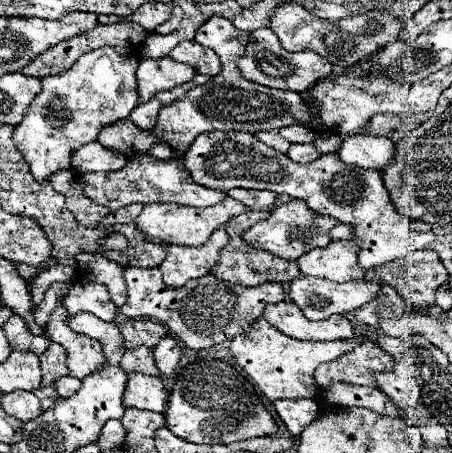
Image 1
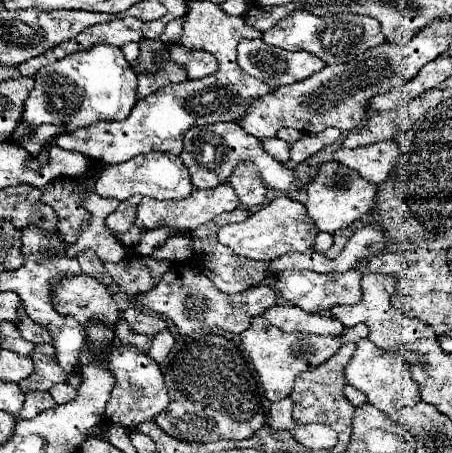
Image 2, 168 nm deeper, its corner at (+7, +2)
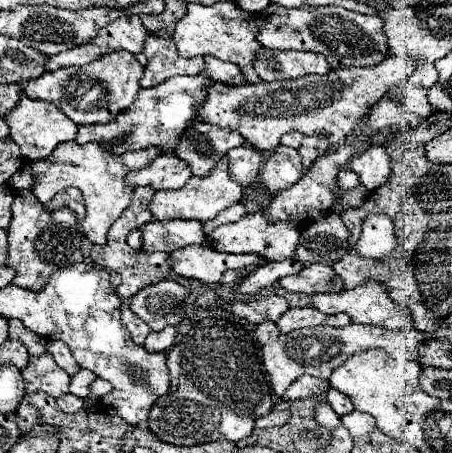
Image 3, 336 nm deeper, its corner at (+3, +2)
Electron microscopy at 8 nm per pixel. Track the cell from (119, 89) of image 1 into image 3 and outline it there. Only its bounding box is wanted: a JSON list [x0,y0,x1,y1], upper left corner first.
[24,50,144,126]

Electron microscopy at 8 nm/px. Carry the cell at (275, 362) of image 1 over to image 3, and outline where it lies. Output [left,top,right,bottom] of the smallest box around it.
[256,320,426,398]

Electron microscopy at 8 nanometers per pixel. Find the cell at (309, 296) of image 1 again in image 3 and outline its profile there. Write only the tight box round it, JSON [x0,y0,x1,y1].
[278,264,344,296]

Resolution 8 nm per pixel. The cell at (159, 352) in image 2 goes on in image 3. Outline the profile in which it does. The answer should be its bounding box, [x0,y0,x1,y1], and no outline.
[144,326,176,352]

